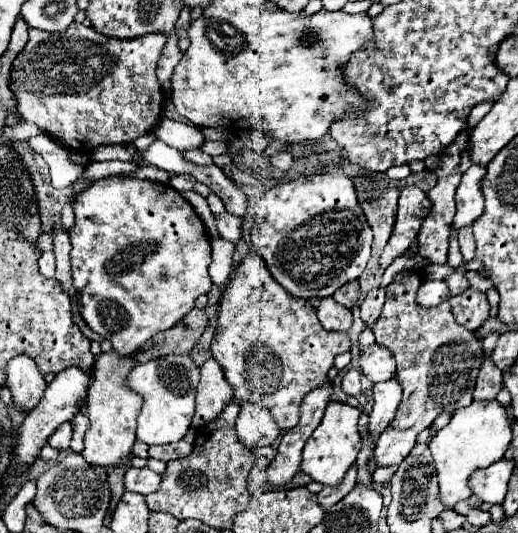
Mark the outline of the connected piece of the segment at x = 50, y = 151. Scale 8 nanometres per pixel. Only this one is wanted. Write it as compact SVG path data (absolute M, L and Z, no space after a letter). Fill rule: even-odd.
M36 136L36 138L30 138L28 142L46 160L50 168L52 186L56 188L72 186L84 174L86 168L82 164L72 162L70 150L62 142L54 140L52 136Z

